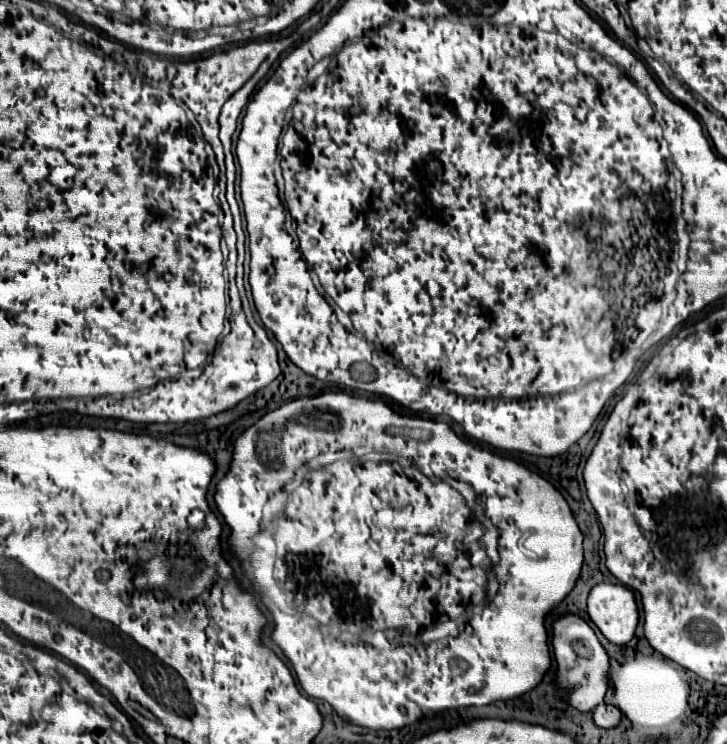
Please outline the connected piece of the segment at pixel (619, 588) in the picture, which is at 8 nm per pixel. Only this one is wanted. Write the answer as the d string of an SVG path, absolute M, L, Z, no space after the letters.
M601 582L593 586L587 598L587 612L601 634L613 644L627 644L639 622L635 596L623 584Z

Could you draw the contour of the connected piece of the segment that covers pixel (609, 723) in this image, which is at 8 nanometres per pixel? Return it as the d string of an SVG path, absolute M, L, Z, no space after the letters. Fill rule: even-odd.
M599 704L595 710L593 710L593 722L599 726L599 728L613 728L617 726L621 720L621 712L619 708L615 706L607 706L607 704Z

